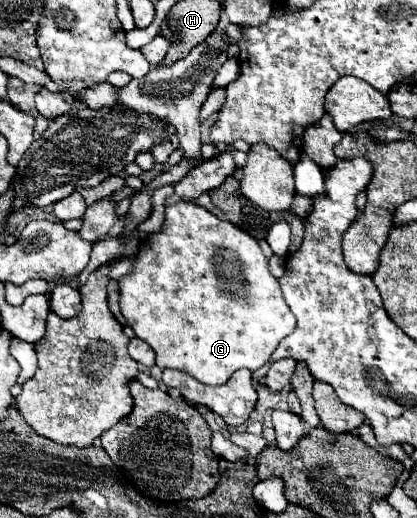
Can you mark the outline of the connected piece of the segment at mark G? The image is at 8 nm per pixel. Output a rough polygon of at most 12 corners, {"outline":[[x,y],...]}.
{"outline":[[167,206],[119,280],[155,364],[211,386],[295,330],[257,240]]}

